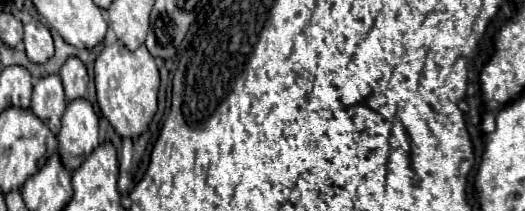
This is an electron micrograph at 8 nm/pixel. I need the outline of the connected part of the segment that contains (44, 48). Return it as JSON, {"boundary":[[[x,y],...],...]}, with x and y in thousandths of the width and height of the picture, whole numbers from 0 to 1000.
{"boundary":[[[61,90],[46,118],[46,213],[53,280],[65,299],[88,299],[103,261],[95,137],[76,90]]]}

